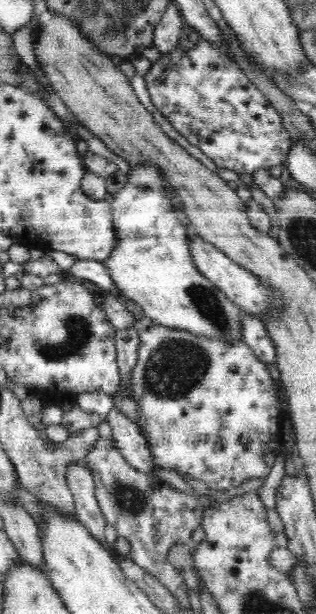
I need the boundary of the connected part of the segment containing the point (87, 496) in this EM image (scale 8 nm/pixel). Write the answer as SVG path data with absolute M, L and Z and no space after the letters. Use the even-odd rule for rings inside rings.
M75 460L67 466L66 477L69 490L75 499L76 518L91 536L103 545L107 553L116 554L114 548L105 540L104 530L108 524L95 497L95 483L91 471Z

